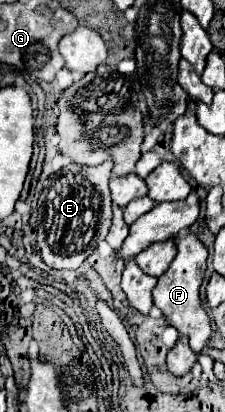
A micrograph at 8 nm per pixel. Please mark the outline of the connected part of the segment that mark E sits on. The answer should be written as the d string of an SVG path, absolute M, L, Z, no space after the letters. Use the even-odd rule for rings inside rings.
M111 160L99 166L69 164L49 178L49 184L41 190L37 200L37 244L43 262L49 268L77 270L81 262L95 250L111 226L111 196L109 174Z

